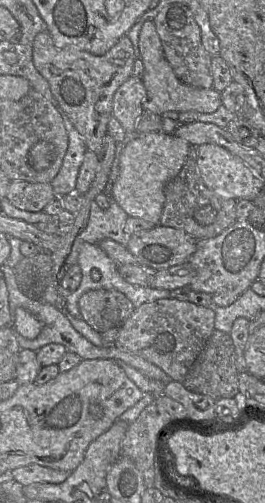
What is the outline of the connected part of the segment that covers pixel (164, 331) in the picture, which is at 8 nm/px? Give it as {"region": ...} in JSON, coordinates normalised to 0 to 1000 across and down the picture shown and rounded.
{"region":[[[615,592],[509,612],[453,650],[430,686],[464,700],[521,706],[600,730],[653,757],[702,750],[808,650],[808,612],[747,608],[709,598]]]}

